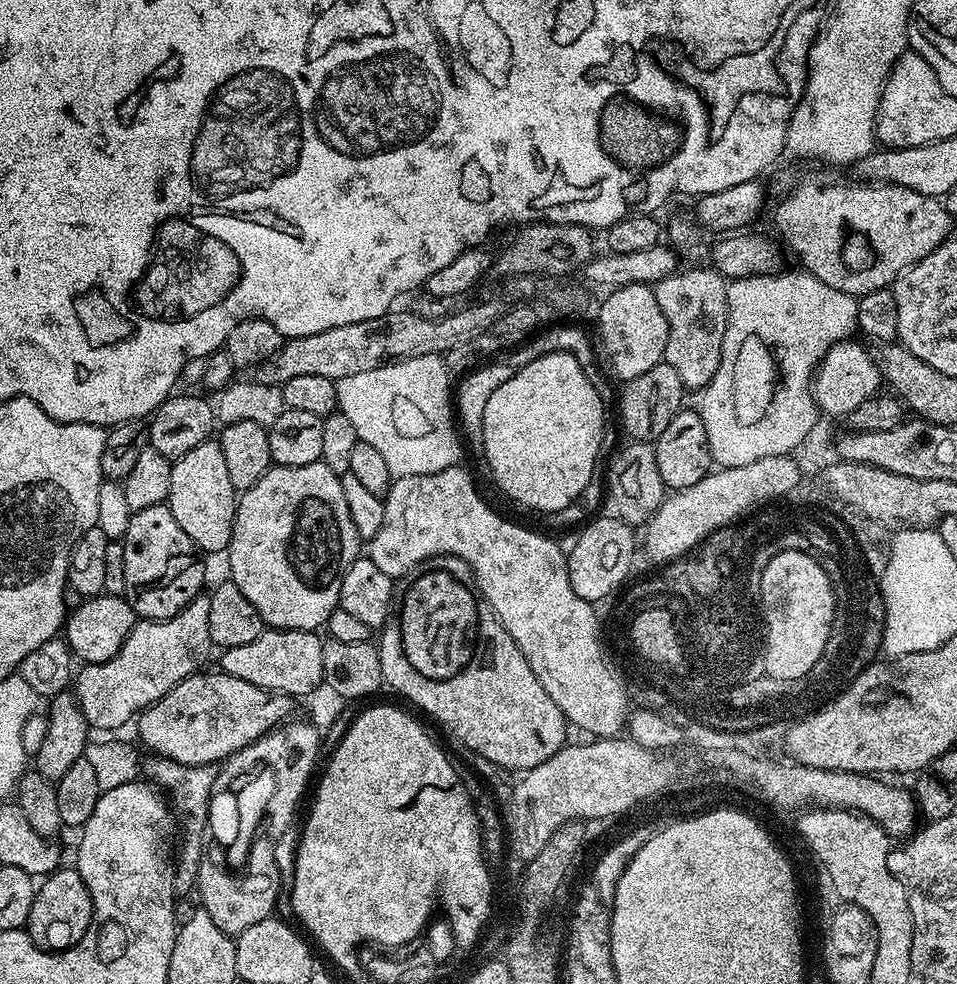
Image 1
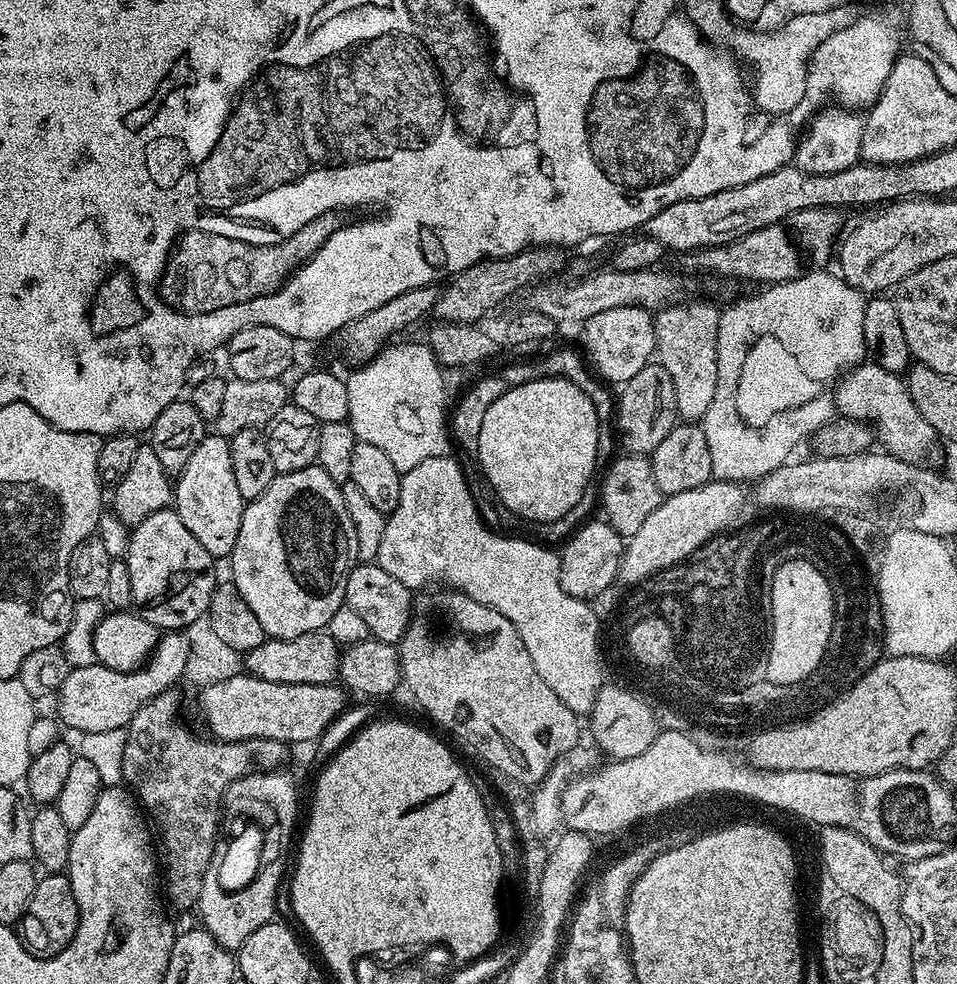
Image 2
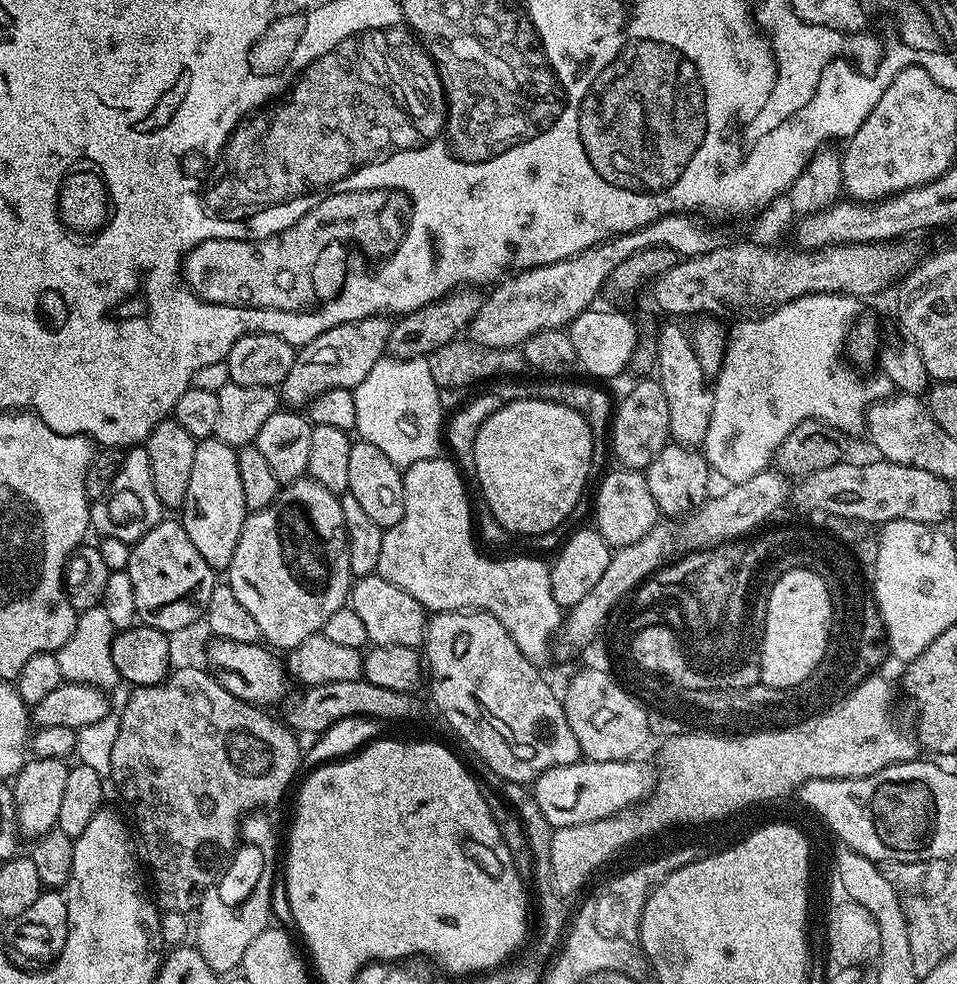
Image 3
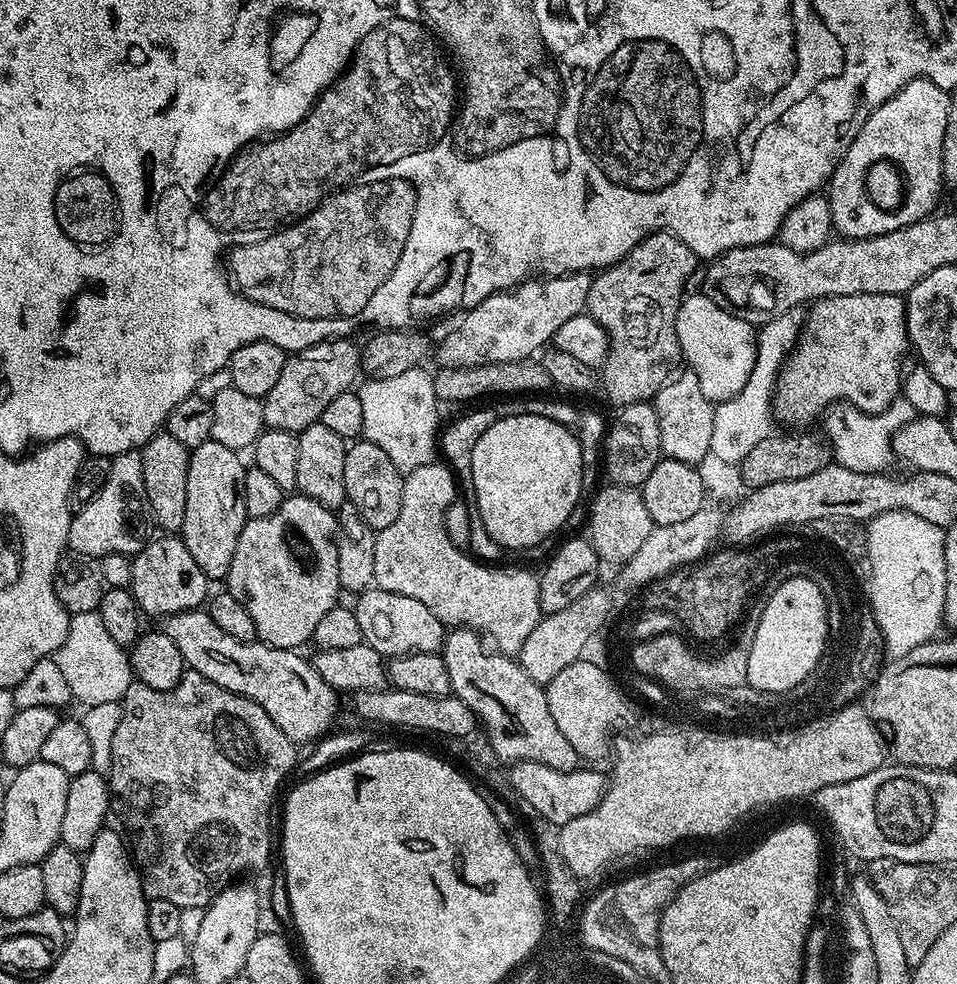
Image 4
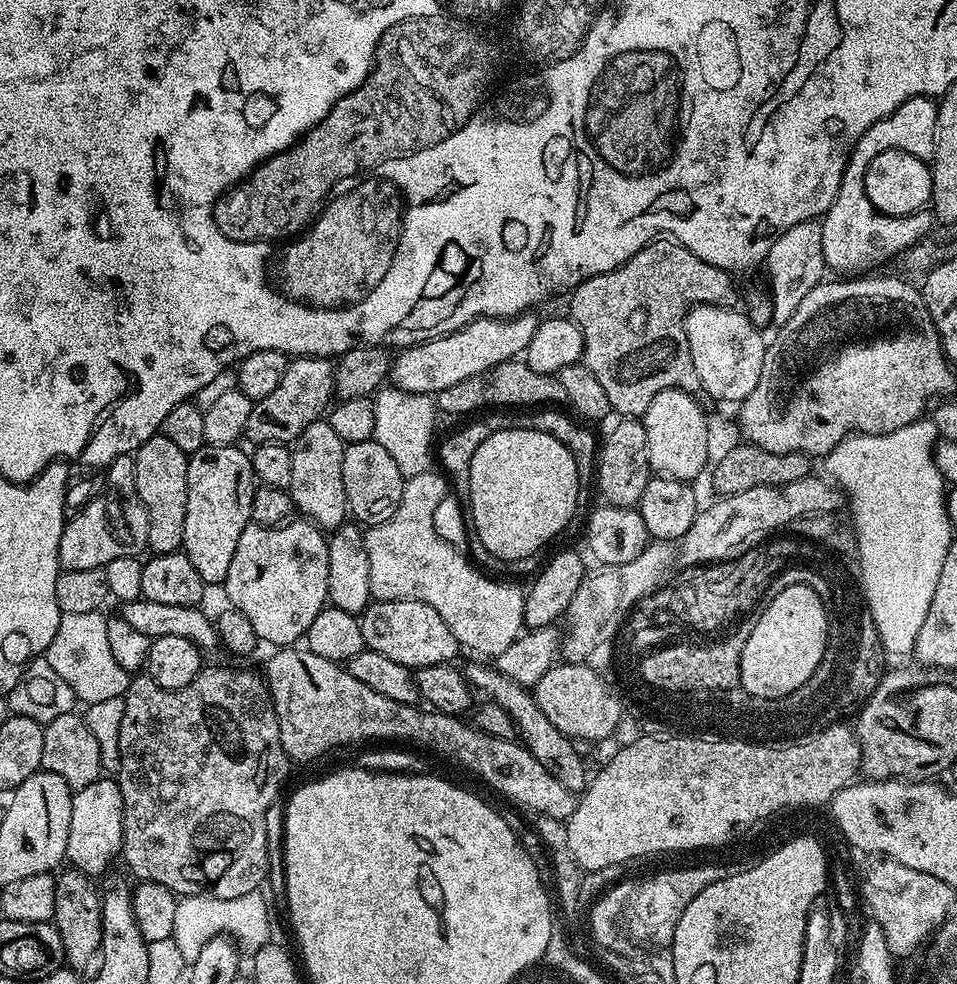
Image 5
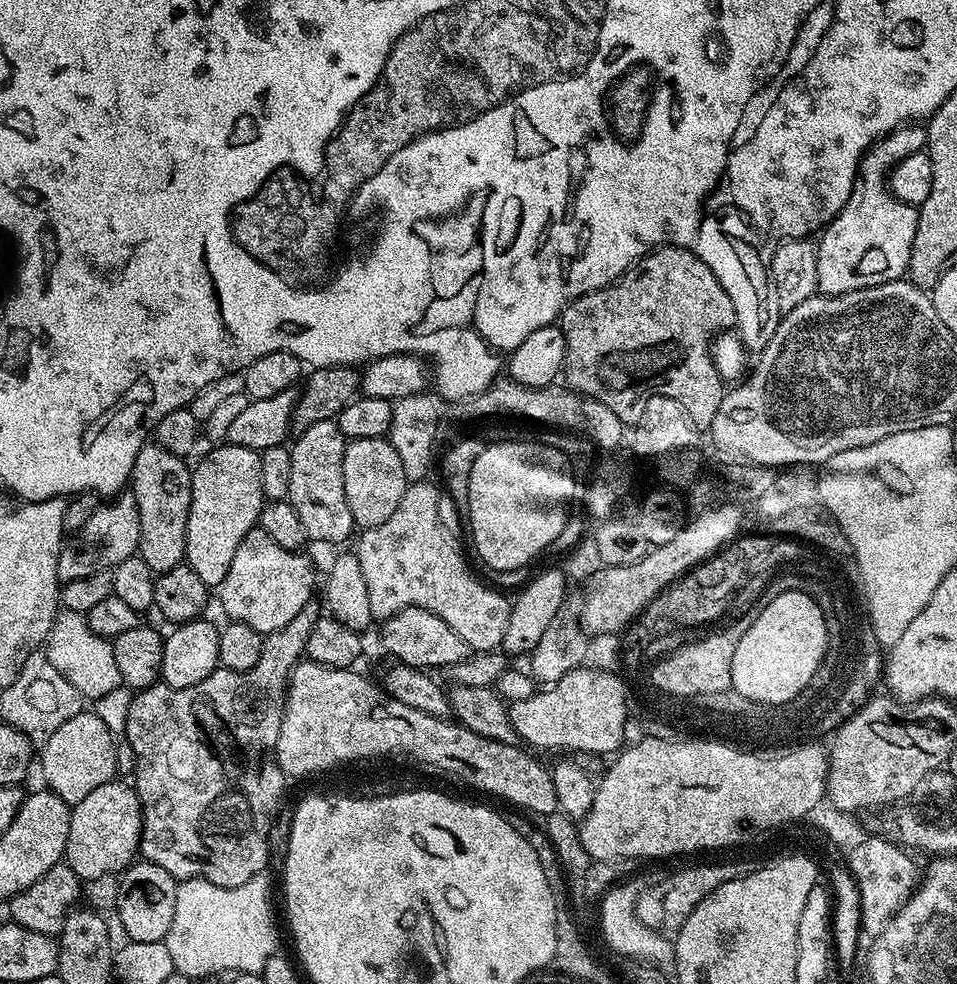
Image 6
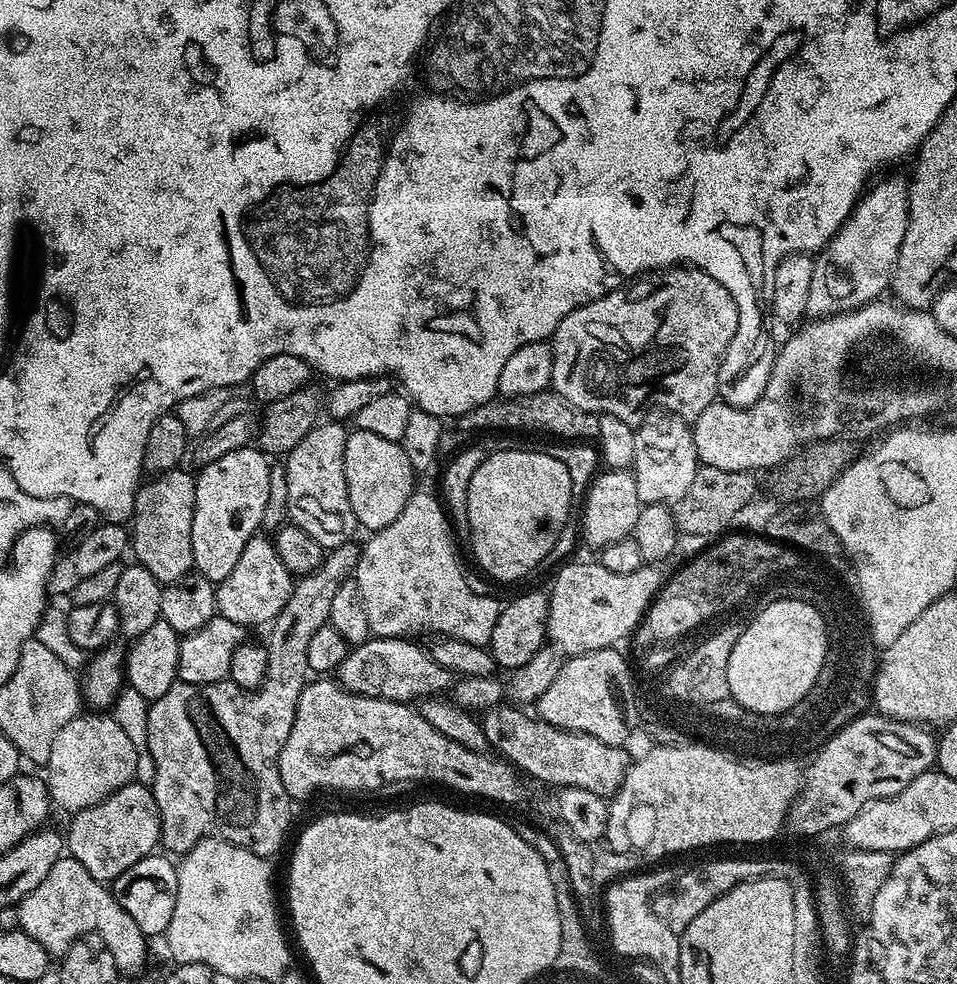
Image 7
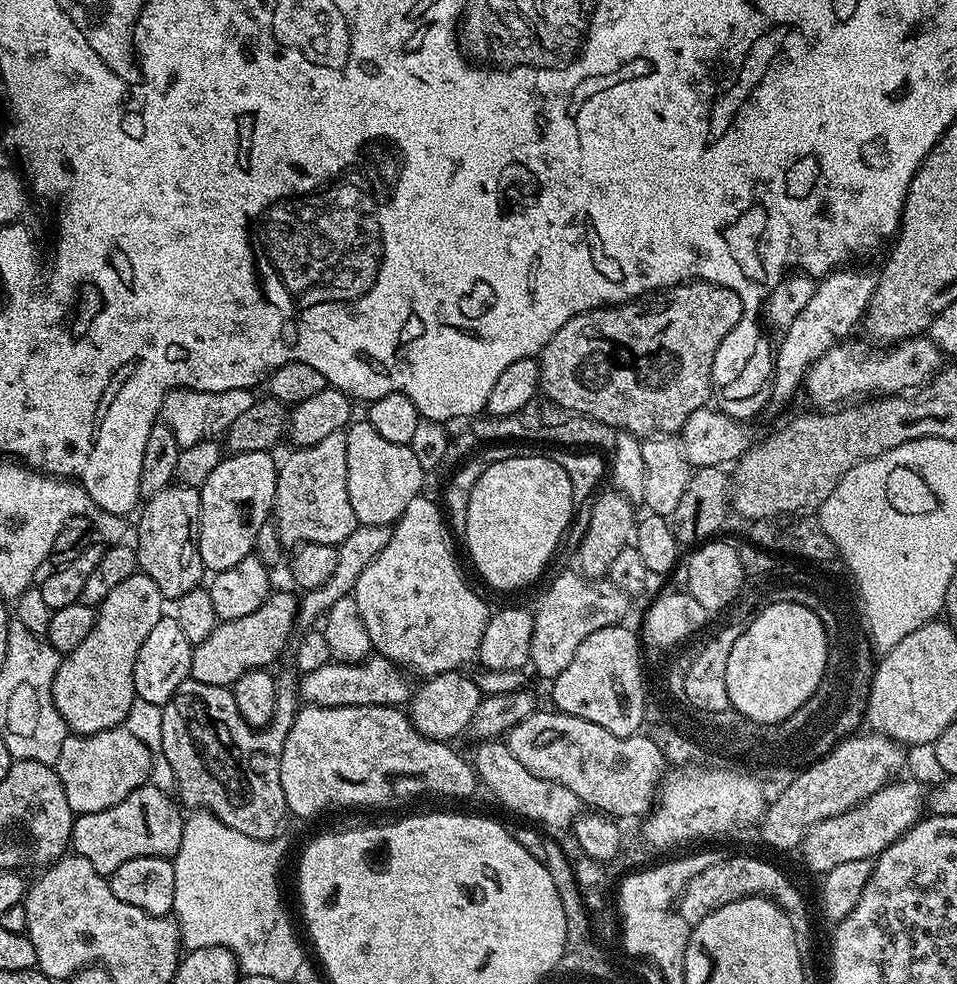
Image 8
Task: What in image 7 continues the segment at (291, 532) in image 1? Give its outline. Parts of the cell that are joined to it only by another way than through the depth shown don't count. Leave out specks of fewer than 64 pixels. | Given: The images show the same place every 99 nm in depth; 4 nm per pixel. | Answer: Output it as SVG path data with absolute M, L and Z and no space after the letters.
M257 534L250 538L250 542L246 542L234 570L230 570L230 574L226 574L226 578L216 585L217 613L230 618L230 622L245 626L271 625L282 606L286 606L293 583L294 577L286 570L286 566L282 566L282 558L278 558L275 543L267 535Z

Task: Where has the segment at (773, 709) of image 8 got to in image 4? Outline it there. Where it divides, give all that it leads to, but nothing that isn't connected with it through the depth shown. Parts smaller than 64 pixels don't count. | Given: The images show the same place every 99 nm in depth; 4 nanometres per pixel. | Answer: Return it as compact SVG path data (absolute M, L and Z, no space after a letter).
M805 576L790 578L770 594L770 602L766 602L762 610L758 630L750 646L750 662L746 666L748 680L764 680L764 686L776 688L794 686L796 680L804 677L804 672L809 672L814 656L827 643L827 604L822 590L815 580Z

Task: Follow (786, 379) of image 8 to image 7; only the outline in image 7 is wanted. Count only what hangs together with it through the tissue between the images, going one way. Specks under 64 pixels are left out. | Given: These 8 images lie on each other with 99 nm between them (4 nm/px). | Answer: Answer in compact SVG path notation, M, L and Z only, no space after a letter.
M900 176L879 180L860 197L844 221L844 227L815 257L810 298L806 298L809 317L837 316L839 312L849 312L872 300L881 299L889 291L892 271L902 250L902 238L906 238L909 181Z

